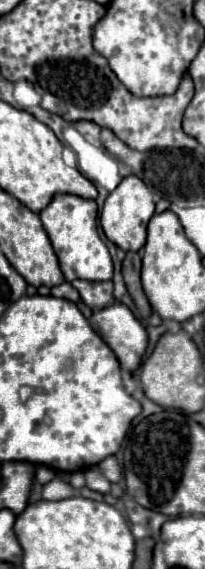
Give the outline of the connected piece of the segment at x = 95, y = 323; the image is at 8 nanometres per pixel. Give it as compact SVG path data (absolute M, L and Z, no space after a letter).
M112 303L96 311L90 319L94 331L114 351L124 371L136 371L148 347L148 335L142 323L122 303Z

